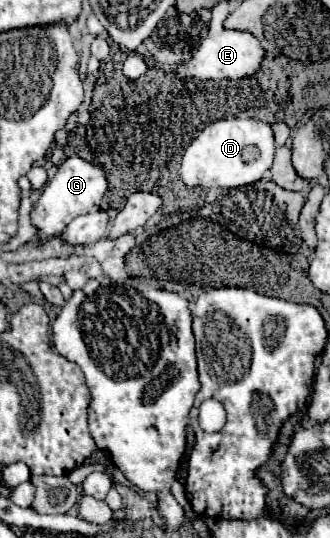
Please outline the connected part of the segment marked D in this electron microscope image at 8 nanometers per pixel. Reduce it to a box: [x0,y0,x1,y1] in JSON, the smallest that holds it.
[181,119,273,189]

